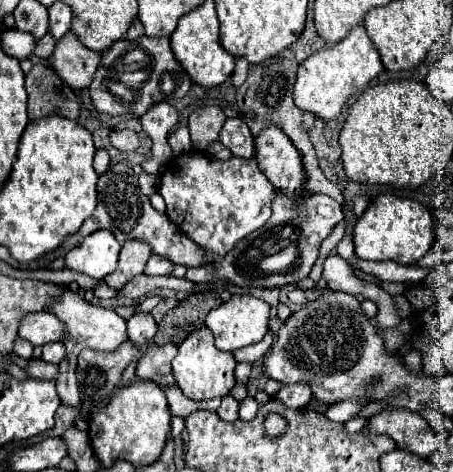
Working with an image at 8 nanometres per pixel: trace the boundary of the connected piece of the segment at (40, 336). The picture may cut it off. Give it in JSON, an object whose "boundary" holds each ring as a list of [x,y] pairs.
{"boundary":[[[49,311],[29,313],[23,317],[19,325],[19,337],[31,341],[33,345],[47,345],[53,341],[61,341],[63,335],[65,325],[61,325],[61,321]]]}

